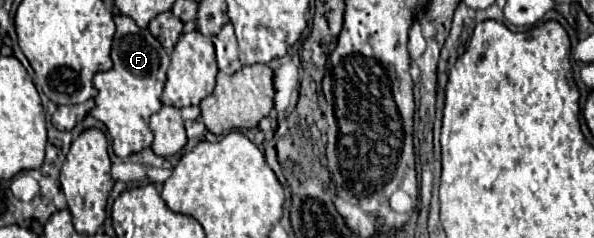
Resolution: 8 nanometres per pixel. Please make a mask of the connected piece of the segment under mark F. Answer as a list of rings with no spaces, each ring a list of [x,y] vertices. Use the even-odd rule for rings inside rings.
[[[115,16],[115,24],[117,32],[111,48],[113,68],[95,74],[93,84],[99,94],[95,98],[95,108],[89,114],[107,126],[113,142],[113,152],[119,158],[127,158],[149,148],[153,142],[147,120],[161,108],[159,98],[165,86],[169,56],[149,30],[141,30],[131,18]]]

